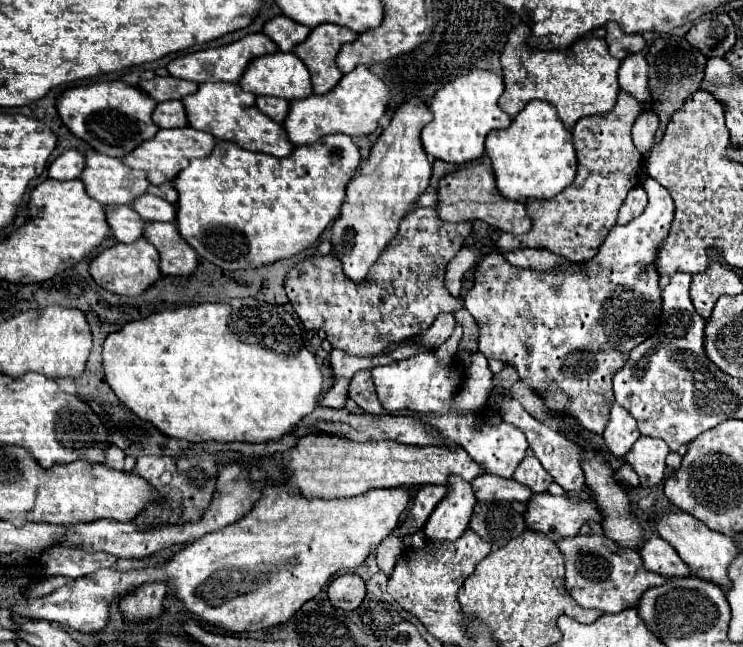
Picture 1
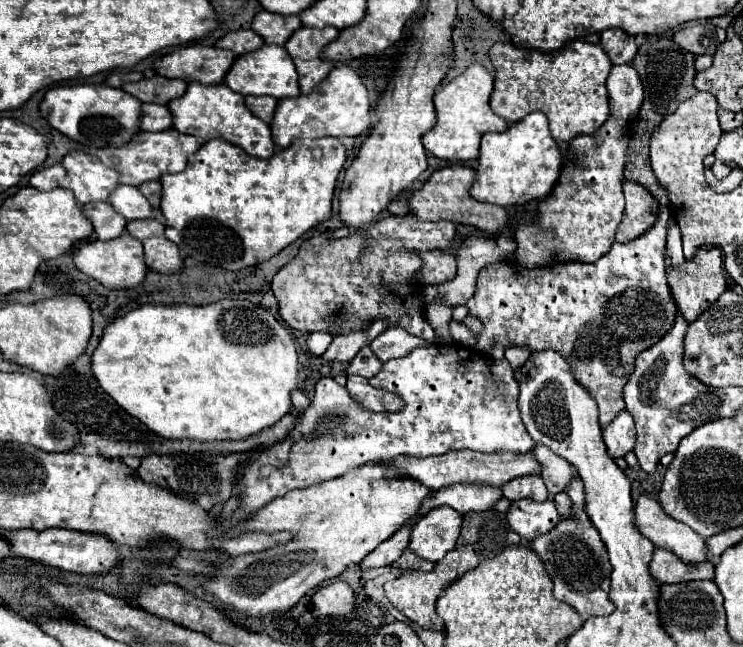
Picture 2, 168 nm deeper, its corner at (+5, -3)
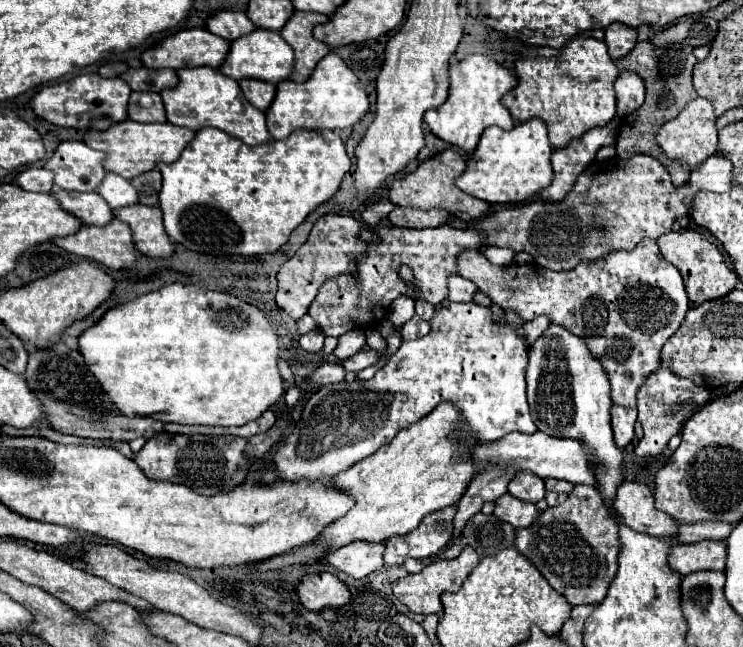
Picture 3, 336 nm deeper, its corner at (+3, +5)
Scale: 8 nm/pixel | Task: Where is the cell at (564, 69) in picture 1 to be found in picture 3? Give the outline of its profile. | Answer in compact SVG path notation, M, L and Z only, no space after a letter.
M576 36L560 50L558 56L522 58L516 62L514 70L518 84L502 98L502 104L516 122L542 118L548 126L554 148L566 146L572 138L580 138L594 126L608 124L616 114L614 80L618 76L618 68L608 56L606 44L596 38Z

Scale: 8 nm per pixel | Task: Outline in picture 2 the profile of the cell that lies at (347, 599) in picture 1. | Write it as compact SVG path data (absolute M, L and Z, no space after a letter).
M346 582L322 586L312 596L314 616L344 616L354 608L354 592Z

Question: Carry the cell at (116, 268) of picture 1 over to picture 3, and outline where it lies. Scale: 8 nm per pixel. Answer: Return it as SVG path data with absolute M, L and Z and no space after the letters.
M116 218L104 228L82 226L76 234L54 238L52 242L66 252L102 264L110 270L124 270L136 264L138 252L132 240L132 232L128 224Z

